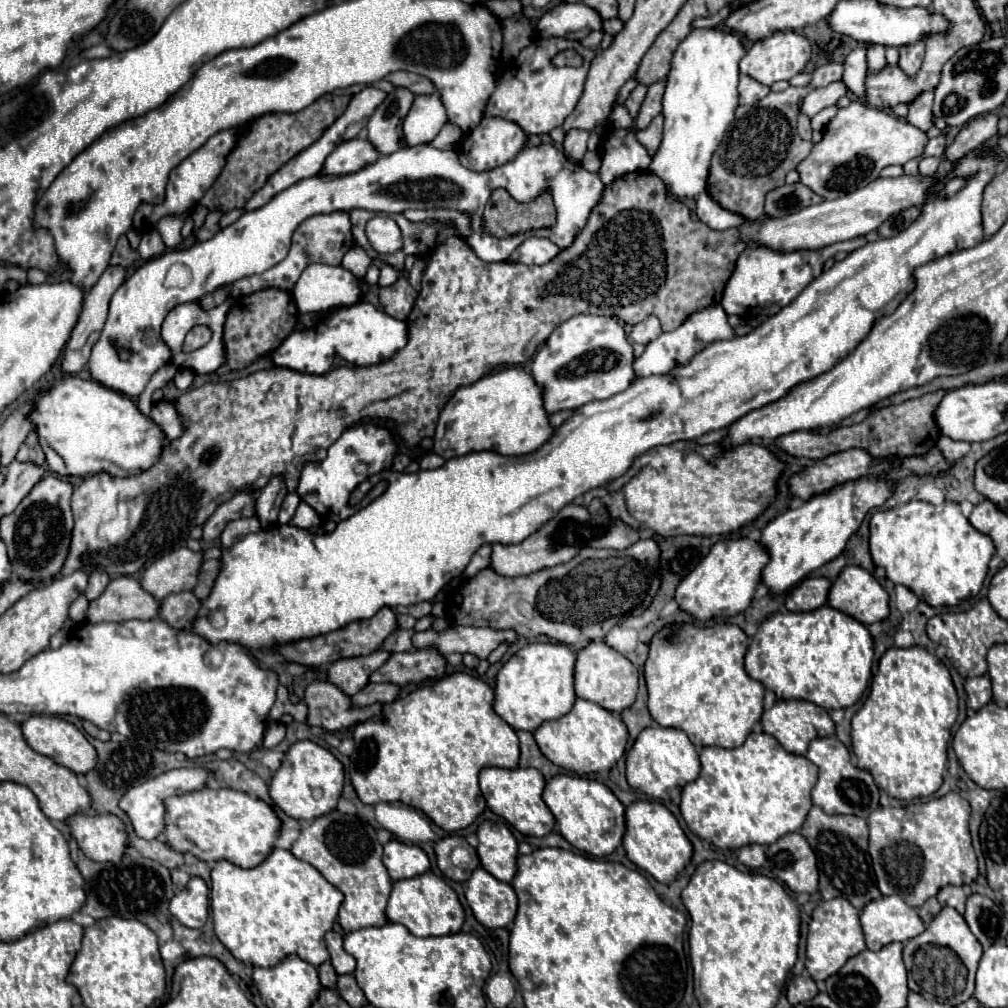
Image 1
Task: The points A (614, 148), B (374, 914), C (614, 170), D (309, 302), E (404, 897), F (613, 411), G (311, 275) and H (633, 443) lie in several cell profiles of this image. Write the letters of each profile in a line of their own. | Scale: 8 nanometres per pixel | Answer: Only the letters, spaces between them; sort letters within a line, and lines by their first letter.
A C
B
D G
E
F H

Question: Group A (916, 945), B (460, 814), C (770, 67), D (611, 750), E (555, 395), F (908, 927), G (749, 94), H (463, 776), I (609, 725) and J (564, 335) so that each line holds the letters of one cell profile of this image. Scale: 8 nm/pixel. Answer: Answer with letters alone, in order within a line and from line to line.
A
B H
C
D I
E J
F
G

